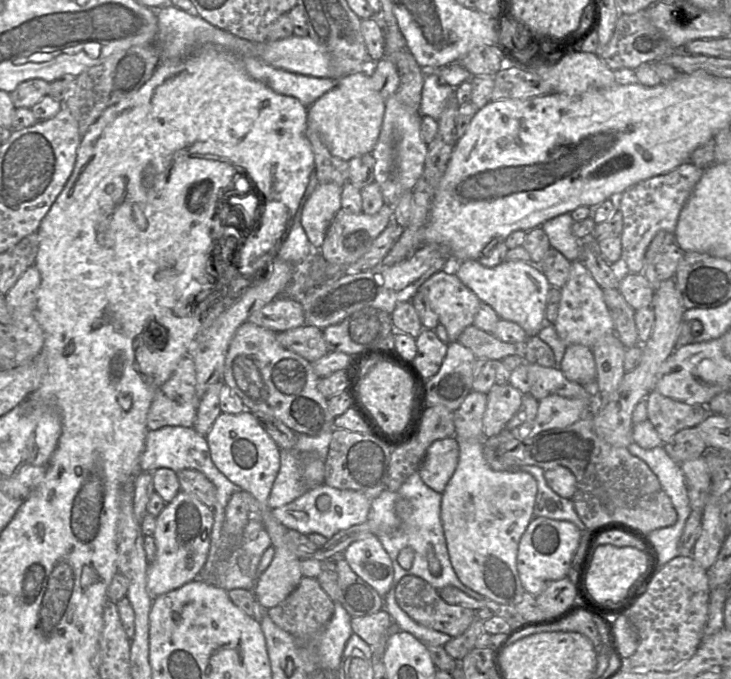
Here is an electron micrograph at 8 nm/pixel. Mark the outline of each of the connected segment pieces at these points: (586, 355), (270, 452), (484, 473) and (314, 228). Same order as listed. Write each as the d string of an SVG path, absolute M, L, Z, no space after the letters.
M581 344L566 347L559 369L568 380L582 386L596 381L597 371L592 350Z
M250 411L220 413L205 436L210 456L218 470L240 490L250 493L267 506L280 467L280 449Z
M456 437L459 460L455 472L442 492L440 517L452 567L468 588L503 605L517 604L525 592L516 566L520 539L534 518L537 482L522 471L495 471L483 455L483 440Z
M334 182L318 184L303 208L301 224L315 248L321 247L331 221L341 209L342 191L343 187Z

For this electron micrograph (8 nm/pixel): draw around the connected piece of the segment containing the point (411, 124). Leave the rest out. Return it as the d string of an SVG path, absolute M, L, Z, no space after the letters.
M396 93L386 100L380 135L372 154L375 159L374 179L380 186L384 204L390 207L395 207L405 192L409 190L413 191L414 186L423 173L428 145L423 141L421 136L421 117L422 115L419 110L412 110L405 106Z

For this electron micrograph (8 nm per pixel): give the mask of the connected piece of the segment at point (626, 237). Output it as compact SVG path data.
M686 161L669 173L644 180L622 193L617 208L622 213L623 229L621 258L630 273L642 273L646 251L654 236L661 230L673 233L679 214L703 174L702 168Z

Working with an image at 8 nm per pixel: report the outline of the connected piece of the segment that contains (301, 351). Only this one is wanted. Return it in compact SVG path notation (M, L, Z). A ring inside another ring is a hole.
M303 325L276 332L276 339L283 347L309 362L314 362L329 353L322 329L315 326Z

